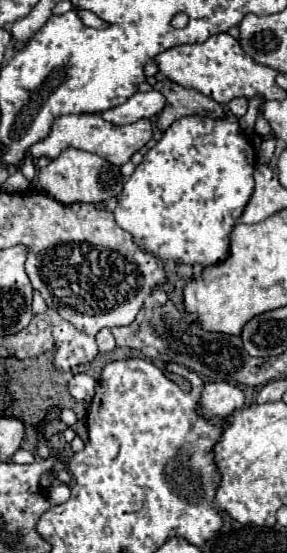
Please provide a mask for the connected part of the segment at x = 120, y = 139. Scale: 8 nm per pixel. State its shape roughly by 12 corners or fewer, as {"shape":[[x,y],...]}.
{"shape":[[63,115],[33,159],[63,149],[121,167],[149,139],[149,119],[113,125],[101,115]]}

